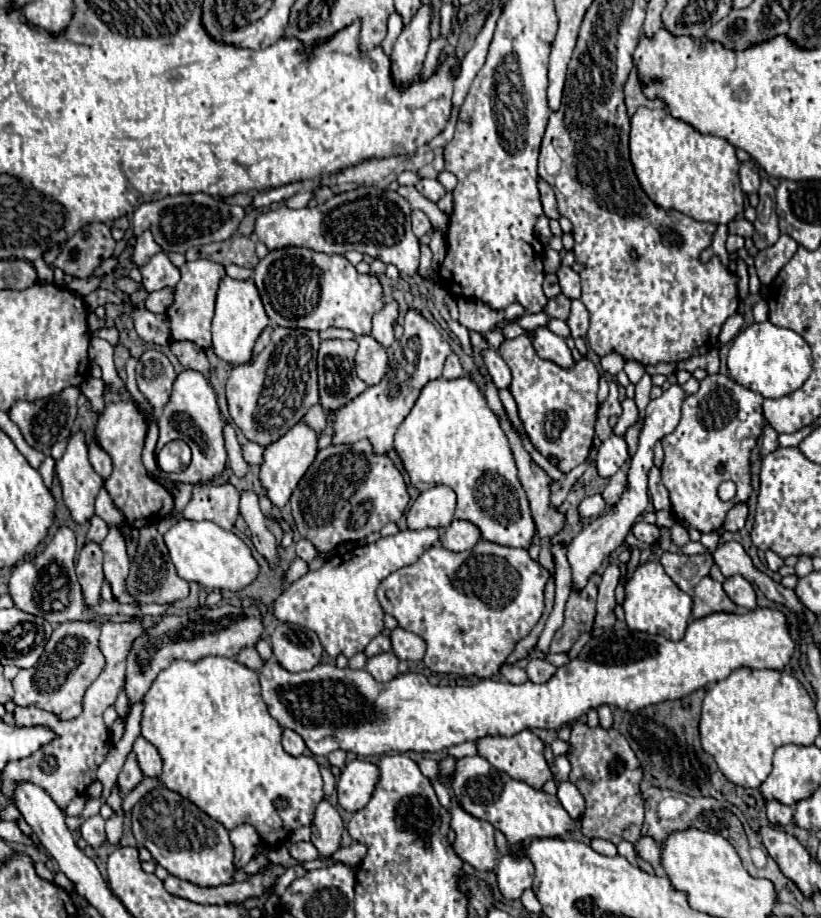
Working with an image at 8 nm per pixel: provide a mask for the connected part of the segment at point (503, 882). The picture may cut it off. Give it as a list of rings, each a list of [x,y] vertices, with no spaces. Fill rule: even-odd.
[[[501,856],[497,864],[497,882],[499,890],[507,900],[519,900],[525,890],[533,886],[535,868],[527,858]]]

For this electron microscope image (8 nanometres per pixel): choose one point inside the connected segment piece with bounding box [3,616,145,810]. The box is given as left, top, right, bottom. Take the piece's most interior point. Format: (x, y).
(64, 769)

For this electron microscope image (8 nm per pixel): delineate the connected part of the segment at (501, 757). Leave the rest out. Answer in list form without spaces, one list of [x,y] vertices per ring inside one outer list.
[[[523,730],[511,738],[503,738],[503,736],[485,736],[485,738],[479,738],[477,740],[477,750],[479,750],[479,756],[483,756],[493,768],[501,770],[501,772],[507,772],[511,778],[515,780],[521,780],[521,782],[527,782],[529,786],[541,790],[545,782],[553,780],[553,774],[545,762],[545,756],[543,756],[543,748],[545,748],[545,742],[535,736],[531,730]]]

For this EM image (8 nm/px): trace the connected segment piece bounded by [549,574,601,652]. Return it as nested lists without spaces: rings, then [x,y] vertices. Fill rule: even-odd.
[[[593,574],[585,588],[571,590],[567,604],[565,604],[565,622],[555,632],[549,652],[569,652],[575,640],[593,628],[595,622],[595,600],[597,600],[597,586],[601,582],[599,574]]]

